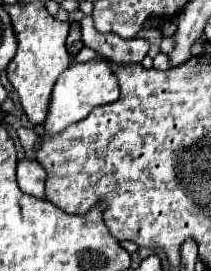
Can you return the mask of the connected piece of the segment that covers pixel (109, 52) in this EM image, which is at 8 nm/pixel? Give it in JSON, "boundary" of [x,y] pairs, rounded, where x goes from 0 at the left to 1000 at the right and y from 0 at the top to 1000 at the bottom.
{"boundary":[[[389,66],[389,155],[464,192],[474,214],[512,214],[531,229],[569,236],[626,236],[673,229],[673,214],[701,199],[701,155],[673,140],[588,148],[540,125],[483,125],[445,103],[436,66]]]}

